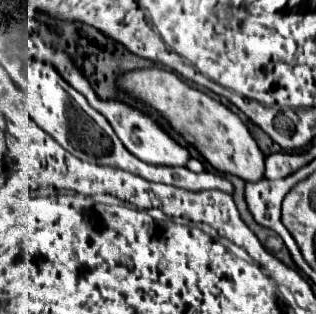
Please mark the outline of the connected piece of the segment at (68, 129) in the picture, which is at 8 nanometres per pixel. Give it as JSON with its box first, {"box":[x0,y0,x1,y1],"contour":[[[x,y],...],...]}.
{"box":[24,58,234,194],"contour":[[[28,58],[26,60],[26,80],[28,80],[28,86],[26,86],[24,104],[26,104],[28,116],[44,132],[48,132],[60,146],[64,146],[70,154],[74,154],[76,158],[80,158],[84,162],[100,164],[100,166],[122,168],[122,170],[132,172],[132,174],[136,174],[136,176],[140,176],[144,180],[162,182],[162,184],[170,184],[170,186],[192,190],[192,192],[200,192],[200,190],[222,190],[222,192],[228,192],[228,194],[234,192],[234,186],[220,174],[212,174],[212,172],[194,174],[188,168],[154,166],[154,164],[146,164],[146,162],[138,160],[134,154],[130,154],[122,146],[122,142],[114,134],[108,120],[104,120],[100,116],[100,112],[90,108],[86,98],[82,94],[78,94],[70,84],[66,84],[62,80],[62,76],[52,66]]]}

